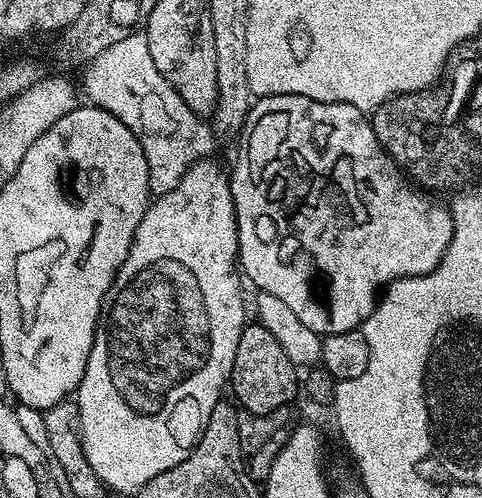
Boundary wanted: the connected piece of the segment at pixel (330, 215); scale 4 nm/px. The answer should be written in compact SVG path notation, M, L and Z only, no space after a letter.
M263 95L249 108L240 143L241 152L237 155L237 164L233 171L231 167L229 175L229 188L237 218L237 258L240 270L248 282L250 279L258 287L258 292L279 297L279 301L285 302L295 313L295 317L299 317L299 321L307 325L307 329L315 329L319 336L358 330L377 308L382 288L394 283L396 279L410 279L416 275L431 273L437 268L435 261L441 259L441 250L446 245L453 245L450 236L452 217L448 206L441 204L440 207L439 204L432 203L424 190L418 189L406 178L401 168L381 147L366 112L360 111L355 105L315 101L302 95Z

